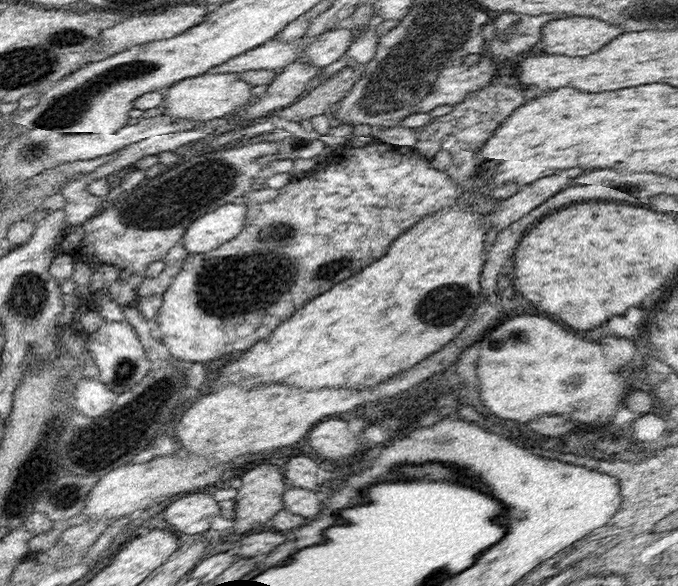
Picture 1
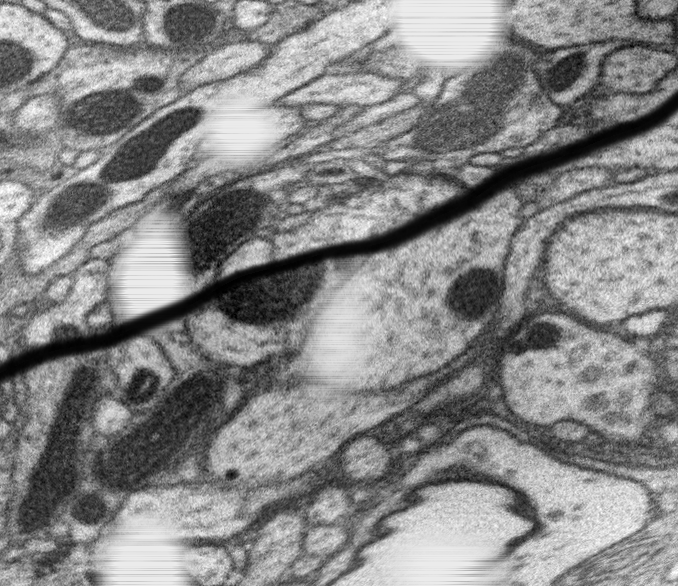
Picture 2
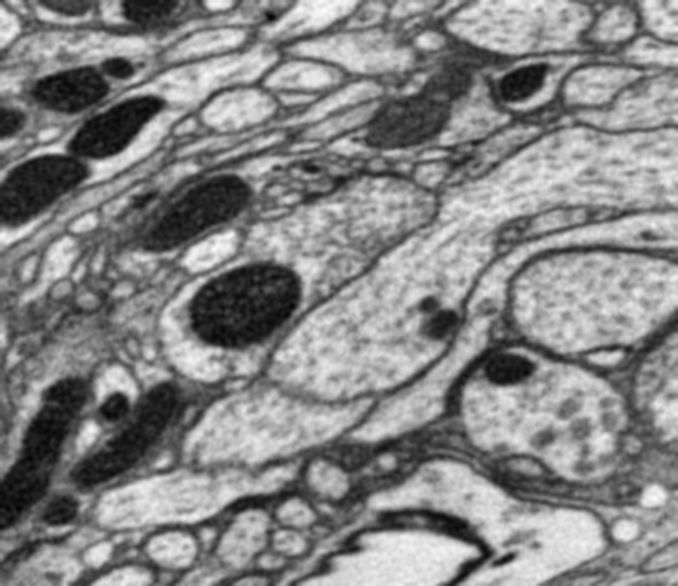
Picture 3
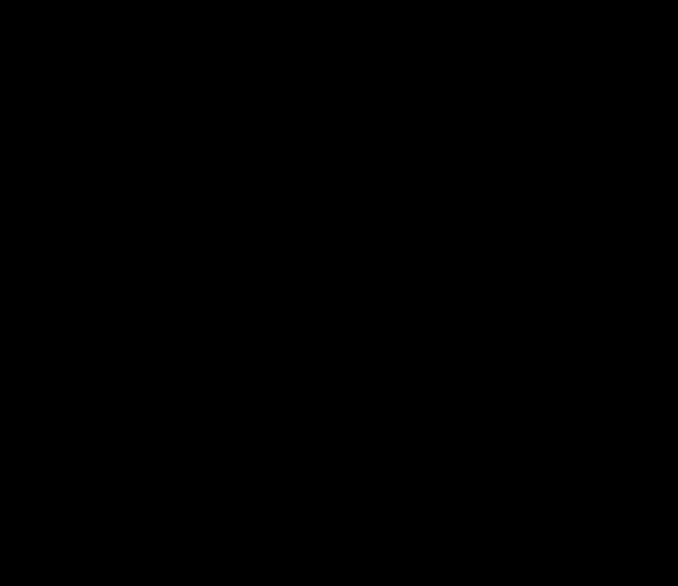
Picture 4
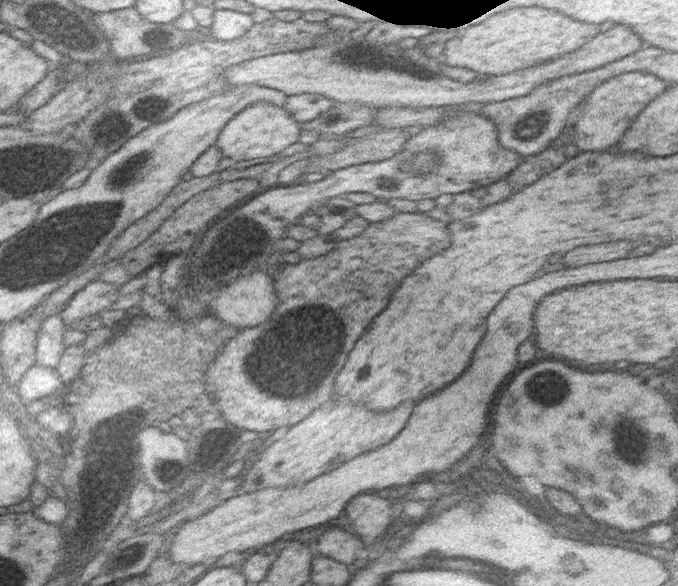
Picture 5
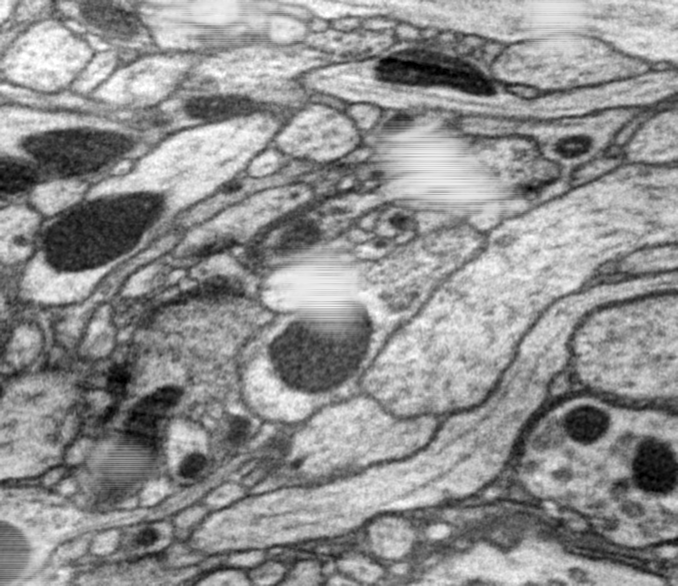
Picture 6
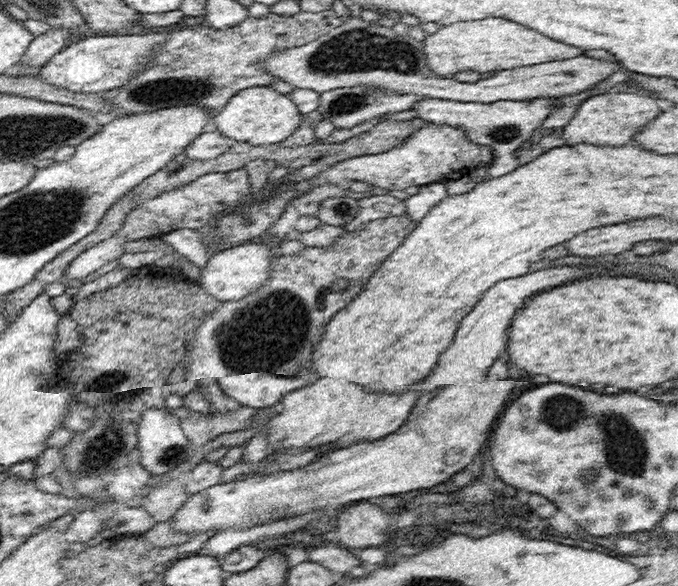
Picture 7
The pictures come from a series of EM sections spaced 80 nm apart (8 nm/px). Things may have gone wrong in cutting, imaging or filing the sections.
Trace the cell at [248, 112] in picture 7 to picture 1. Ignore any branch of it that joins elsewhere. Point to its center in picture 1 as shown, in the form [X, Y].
[214, 95]

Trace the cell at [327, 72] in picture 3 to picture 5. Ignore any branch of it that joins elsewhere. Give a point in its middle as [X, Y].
[304, 108]

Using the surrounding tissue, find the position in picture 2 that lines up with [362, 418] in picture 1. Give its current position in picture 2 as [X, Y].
[394, 427]

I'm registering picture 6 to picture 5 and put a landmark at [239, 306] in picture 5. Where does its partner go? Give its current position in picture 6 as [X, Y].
[275, 292]

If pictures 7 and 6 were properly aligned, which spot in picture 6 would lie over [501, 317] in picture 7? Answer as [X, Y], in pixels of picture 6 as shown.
[562, 332]

